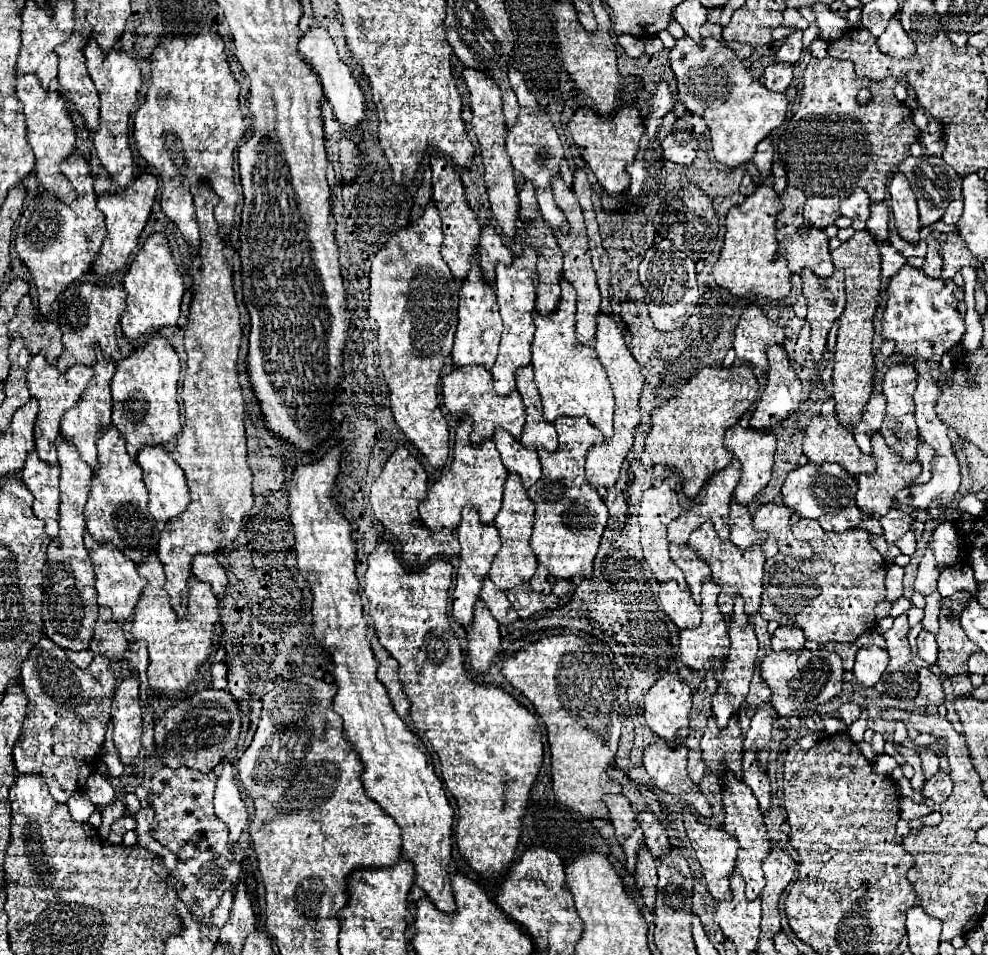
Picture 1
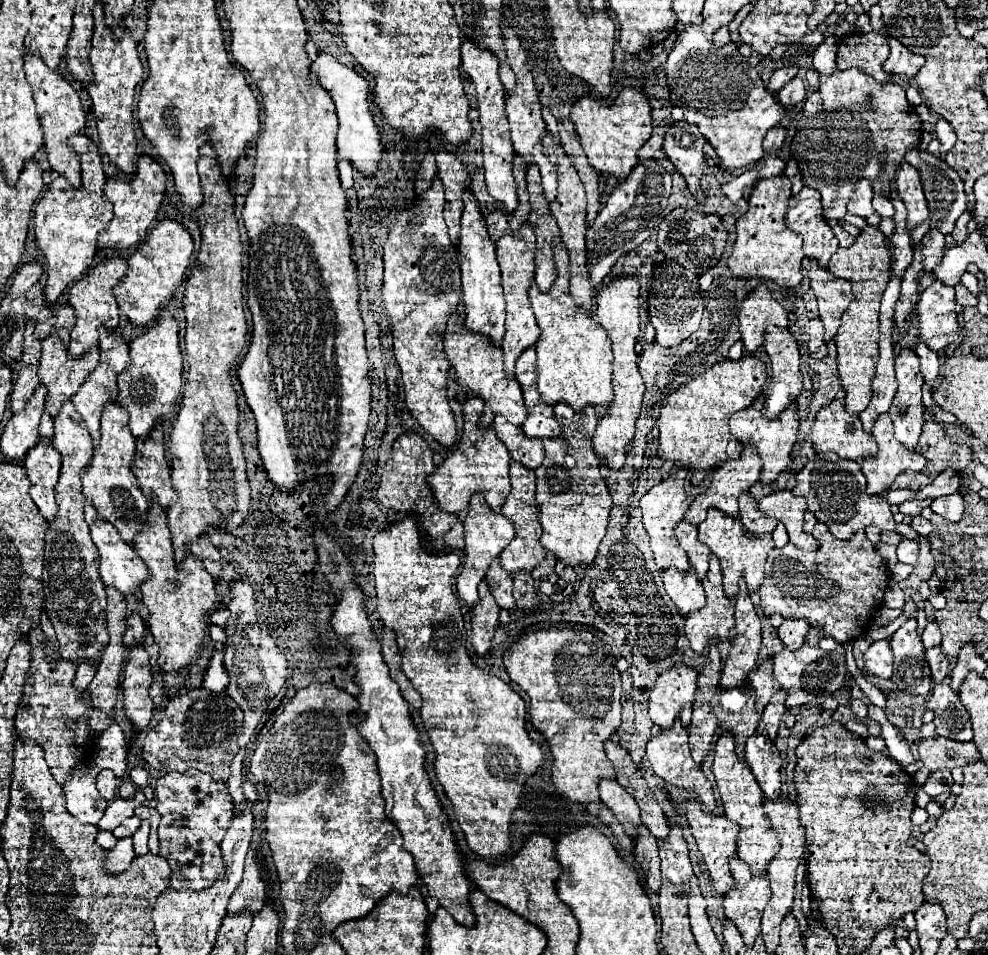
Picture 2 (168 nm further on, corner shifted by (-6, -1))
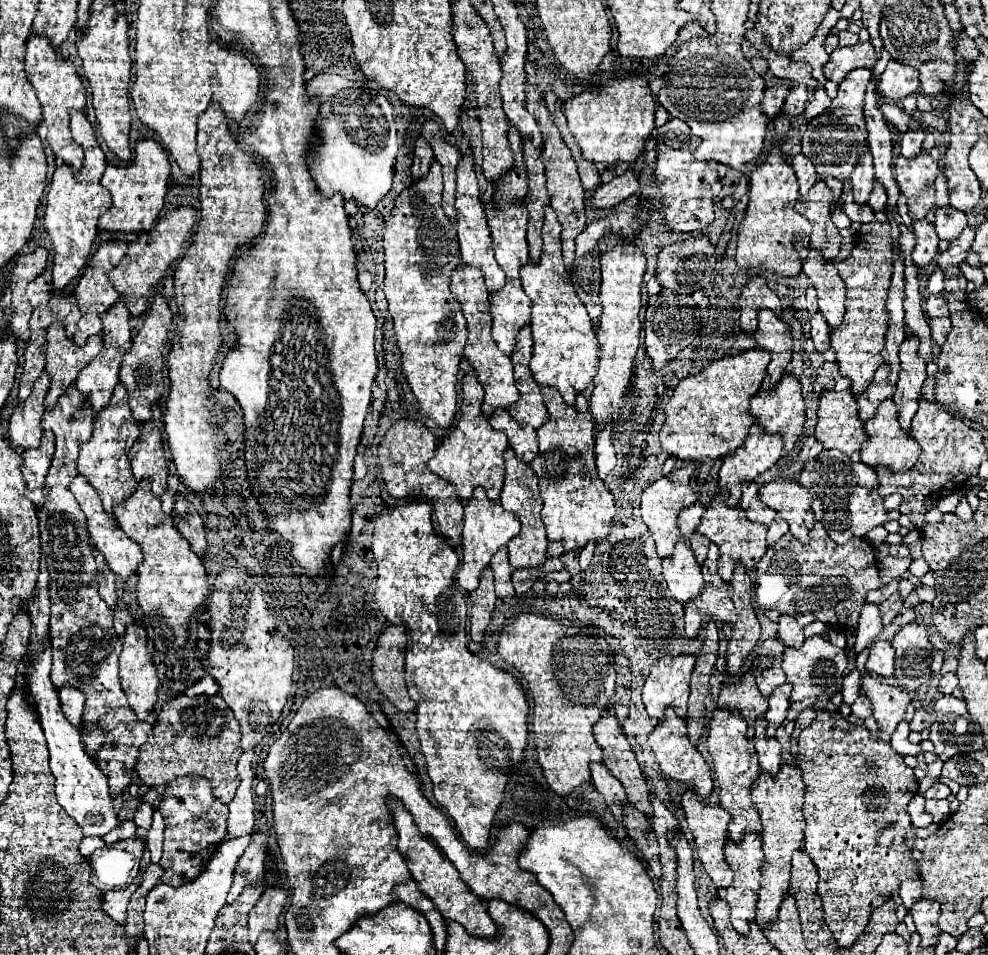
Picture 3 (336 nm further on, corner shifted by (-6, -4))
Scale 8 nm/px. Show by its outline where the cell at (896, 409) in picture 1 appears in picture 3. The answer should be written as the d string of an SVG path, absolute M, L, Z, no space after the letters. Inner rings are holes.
M908 335L900 345L900 379L896 383L894 403L900 413L900 425L910 431L910 421L918 409L918 397L926 379L926 361L918 355L918 337Z

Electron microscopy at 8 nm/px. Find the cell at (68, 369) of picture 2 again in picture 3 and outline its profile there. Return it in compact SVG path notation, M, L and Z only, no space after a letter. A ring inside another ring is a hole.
M60 321L48 327L46 335L46 373L52 383L46 395L46 409L52 409L58 397L76 381L80 369L88 365L102 349L102 333L90 335L82 347L74 347L74 341L66 335Z

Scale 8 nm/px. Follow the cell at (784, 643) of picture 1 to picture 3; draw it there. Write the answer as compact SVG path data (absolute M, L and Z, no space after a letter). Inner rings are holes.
M780 615L780 621L778 621L778 637L782 639L782 643L786 647L796 647L802 645L804 641L804 633L802 633L802 627L798 625L798 621L790 615Z

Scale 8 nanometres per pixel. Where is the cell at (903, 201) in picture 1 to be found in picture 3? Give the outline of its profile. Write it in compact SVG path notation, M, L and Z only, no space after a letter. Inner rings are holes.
M920 153L920 157L912 157L912 159L898 155L894 159L894 171L902 195L908 197L910 217L914 221L924 219L936 201L934 179L940 173L938 163L928 153Z

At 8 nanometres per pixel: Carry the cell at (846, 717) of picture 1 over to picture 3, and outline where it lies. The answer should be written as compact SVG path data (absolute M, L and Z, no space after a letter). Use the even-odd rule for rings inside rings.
M862 693L862 695L860 695L860 697L858 697L850 707L852 707L852 713L854 713L854 715L858 715L860 719L866 719L866 717L870 717L870 715L872 715L870 699L868 699L864 693Z

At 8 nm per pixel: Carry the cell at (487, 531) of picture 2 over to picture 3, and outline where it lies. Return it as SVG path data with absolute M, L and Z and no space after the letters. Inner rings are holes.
M482 487L474 489L474 495L468 499L464 507L464 527L462 527L462 565L458 567L456 581L464 591L474 591L478 587L478 579L482 569L490 563L492 555L498 547L506 545L520 531L520 521L514 513L502 509L500 501L490 501Z

